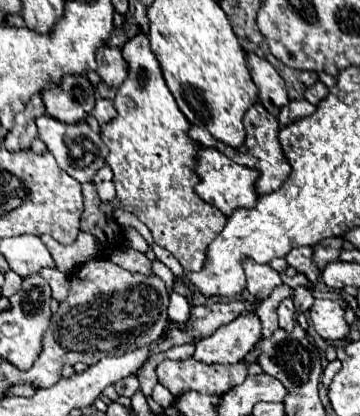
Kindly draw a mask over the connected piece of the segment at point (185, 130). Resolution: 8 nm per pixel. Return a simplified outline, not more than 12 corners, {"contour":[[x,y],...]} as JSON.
{"contour":[[149,38],[101,124],[117,194],[83,184],[103,256],[127,210],[199,272],[227,218],[193,190],[197,142]]}

